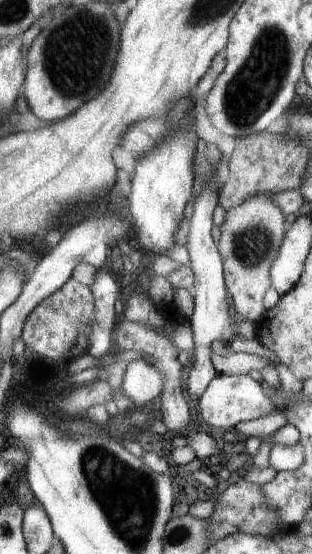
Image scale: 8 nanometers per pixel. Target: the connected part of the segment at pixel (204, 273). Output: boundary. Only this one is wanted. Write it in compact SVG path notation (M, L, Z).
M214 170L212 177L207 184L204 184L198 195L193 195L192 214L188 218L189 227L187 232L187 243L184 245L189 254L189 267L192 273L193 285L191 287L193 295L192 314L190 315L187 324L192 331L192 340L194 343L191 350L191 369L187 374L187 385L184 387L187 390L187 395L195 403L205 391L207 384L215 377L216 371L213 369L212 363L209 360L210 351L209 345L211 341L217 339L223 343L227 342L233 336L239 336L244 340L255 338L254 323L249 320L243 320L239 323L234 323L233 317L227 314L227 301L225 301L226 289L222 276L222 263L219 252L216 248L216 243L211 240L211 213L216 205L218 205L218 195L221 186L218 172Z

